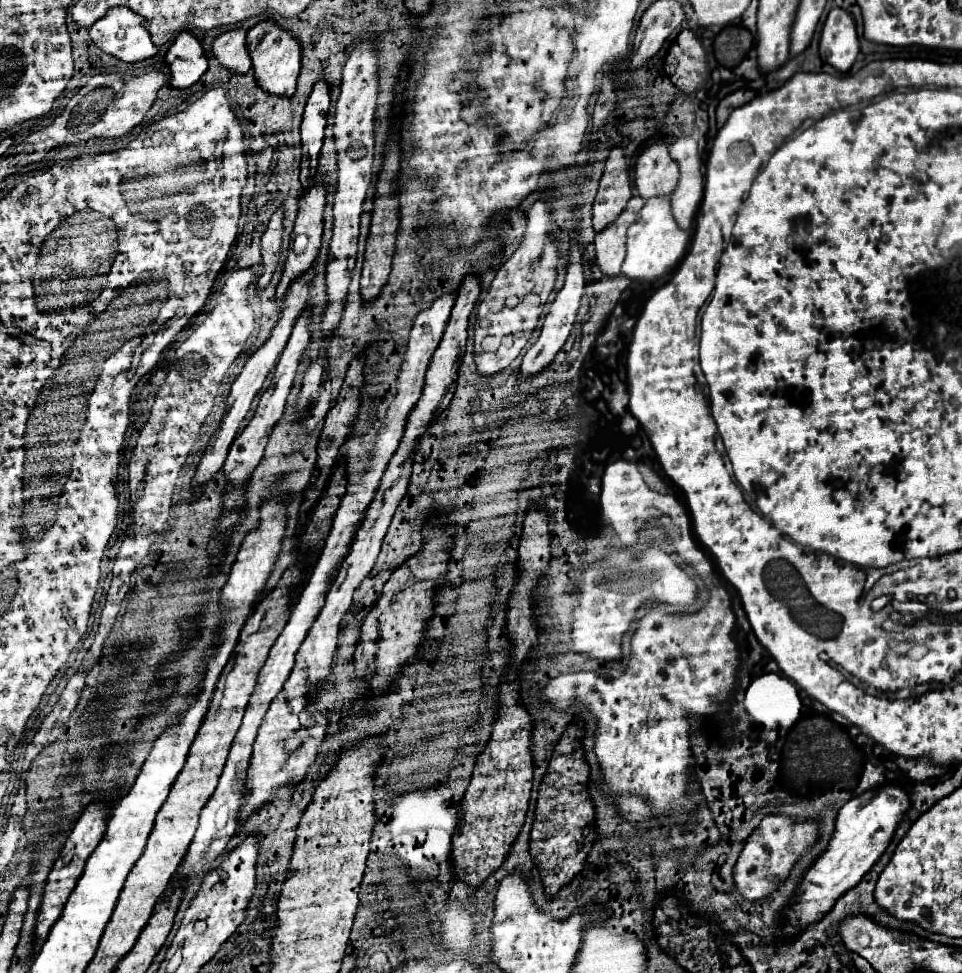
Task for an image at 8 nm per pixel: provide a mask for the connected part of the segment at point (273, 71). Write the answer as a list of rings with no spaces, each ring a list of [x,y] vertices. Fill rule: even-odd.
[[[266,19],[248,31],[246,43],[250,49],[252,67],[254,67],[258,85],[268,93],[290,97],[296,91],[296,79],[300,73],[300,59],[302,59],[300,41],[290,31],[284,31],[274,19]]]

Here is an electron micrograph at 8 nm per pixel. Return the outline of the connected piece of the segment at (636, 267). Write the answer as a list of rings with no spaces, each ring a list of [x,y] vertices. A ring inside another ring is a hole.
[[[650,197],[638,211],[636,223],[628,227],[628,253],[622,265],[622,273],[630,279],[654,281],[656,277],[662,277],[664,273],[670,273],[678,267],[678,261],[682,261],[682,257],[686,255],[688,243],[690,233],[680,229],[680,225],[676,223],[670,207],[670,197]]]

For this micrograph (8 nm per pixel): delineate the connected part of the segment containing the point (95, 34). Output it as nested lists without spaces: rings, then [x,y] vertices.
[[[128,7],[110,9],[90,27],[90,37],[104,53],[126,63],[150,59],[158,53],[144,19]]]

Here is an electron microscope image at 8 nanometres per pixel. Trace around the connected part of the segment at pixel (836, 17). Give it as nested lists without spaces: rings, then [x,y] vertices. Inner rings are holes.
[[[834,7],[822,27],[820,57],[838,71],[848,71],[860,51],[854,19],[848,11]]]

